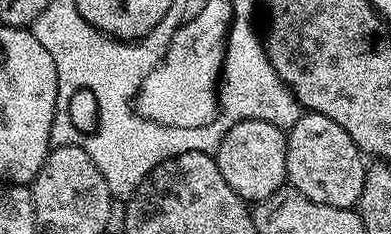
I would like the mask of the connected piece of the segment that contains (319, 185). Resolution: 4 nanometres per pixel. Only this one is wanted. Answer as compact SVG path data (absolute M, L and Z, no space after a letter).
M306 110L299 117L299 121L295 121L295 125L288 128L285 148L288 186L299 189L303 197L319 205L356 208L359 193L363 193L367 163L363 152L355 145L355 141L351 141L343 125L335 125L335 121L331 121L331 117L323 113Z

